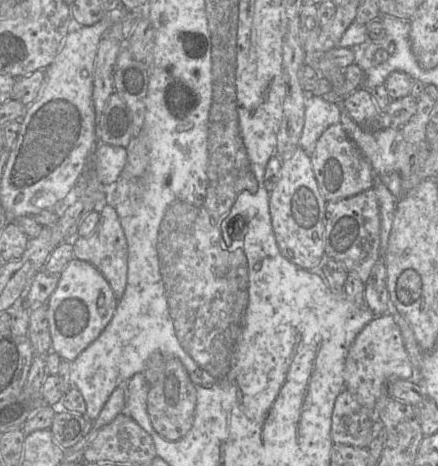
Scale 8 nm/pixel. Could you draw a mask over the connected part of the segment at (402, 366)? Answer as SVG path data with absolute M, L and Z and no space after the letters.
M390 313L375 316L356 336L345 361L345 389L374 415L374 408L381 397L388 395L390 382L396 379L413 379L415 370L405 349L403 338L394 317Z

